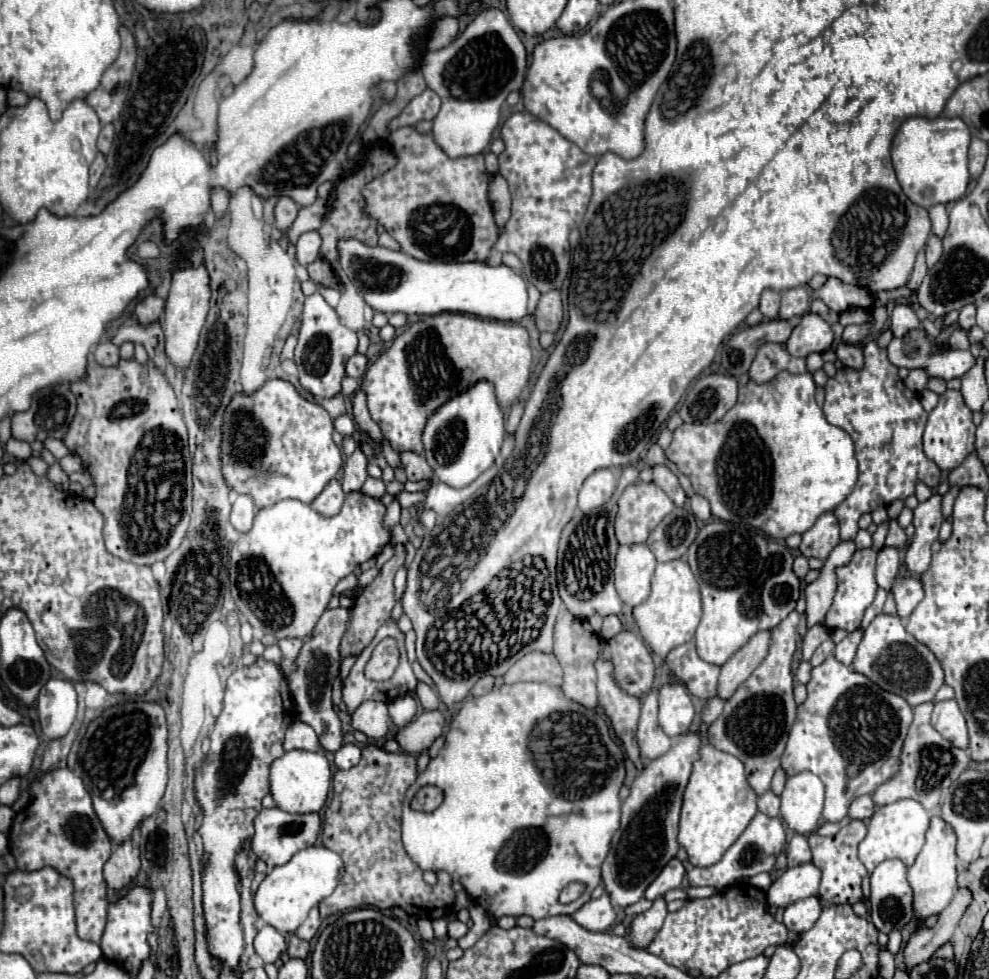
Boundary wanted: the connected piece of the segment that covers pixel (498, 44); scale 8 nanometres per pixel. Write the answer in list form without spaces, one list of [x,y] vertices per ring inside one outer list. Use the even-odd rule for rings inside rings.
[[[489,8],[475,16],[475,20],[449,46],[427,52],[423,78],[431,90],[441,96],[441,110],[433,120],[433,140],[449,158],[475,156],[487,148],[493,130],[499,124],[501,104],[509,92],[521,90],[523,74],[527,72],[525,46],[507,20],[507,16]]]

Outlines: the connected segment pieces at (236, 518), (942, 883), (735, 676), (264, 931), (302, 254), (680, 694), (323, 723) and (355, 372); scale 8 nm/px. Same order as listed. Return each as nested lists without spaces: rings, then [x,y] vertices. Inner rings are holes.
[[[247,494],[237,496],[237,500],[233,502],[233,510],[231,510],[231,524],[235,526],[237,532],[247,532],[253,526],[253,518],[255,518],[255,504],[253,498]]]
[[[935,816],[931,818],[929,830],[927,830],[927,840],[923,850],[919,852],[917,860],[907,872],[909,884],[913,888],[913,906],[915,906],[915,916],[917,918],[929,918],[939,914],[953,898],[953,892],[957,890],[957,856],[955,856],[955,830],[943,822],[943,818]]]
[[[759,630],[759,634],[751,636],[747,646],[737,650],[723,666],[719,676],[719,694],[721,698],[731,698],[731,694],[753,674],[755,666],[763,662],[767,650],[771,648],[771,630]]]
[[[263,926],[255,936],[255,952],[263,958],[263,962],[275,962],[277,958],[281,958],[285,948],[287,944],[283,934],[273,926]]]
[[[317,230],[301,234],[299,242],[295,244],[295,248],[297,248],[297,262],[301,266],[307,266],[307,264],[315,262],[319,258],[319,246],[321,246],[321,238],[319,238]]]
[[[665,684],[659,690],[659,726],[667,736],[685,734],[693,722],[695,708],[681,684]]]
[[[339,606],[335,610],[325,610],[313,628],[313,634],[303,640],[301,652],[295,660],[295,670],[287,676],[291,694],[293,694],[293,702],[295,702],[297,718],[301,722],[309,724],[317,732],[321,746],[329,752],[337,752],[343,746],[341,722],[339,722],[339,718],[333,710],[333,704],[331,704],[331,690],[333,690],[333,682],[335,682],[335,678],[339,674],[339,666],[341,666],[339,644],[341,644],[345,630],[347,630],[347,624],[349,624],[349,610],[347,608]]]
[[[355,354],[355,356],[351,356],[349,360],[347,360],[347,366],[345,366],[345,370],[347,370],[347,376],[351,376],[351,378],[361,378],[363,374],[365,374],[365,370],[367,370],[367,356],[365,354]]]

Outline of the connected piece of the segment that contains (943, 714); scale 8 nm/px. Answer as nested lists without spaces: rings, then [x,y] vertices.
[[[955,700],[935,702],[933,714],[931,714],[931,724],[953,746],[967,750],[967,746],[969,746],[967,724],[965,724],[965,718]]]

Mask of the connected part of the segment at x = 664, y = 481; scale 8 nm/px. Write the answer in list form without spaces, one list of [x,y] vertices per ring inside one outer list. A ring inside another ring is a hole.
[[[655,466],[655,468],[653,468],[653,482],[675,502],[675,506],[683,506],[683,504],[685,504],[687,496],[685,496],[685,492],[683,492],[677,476],[675,476],[669,468],[665,468],[665,466]]]

